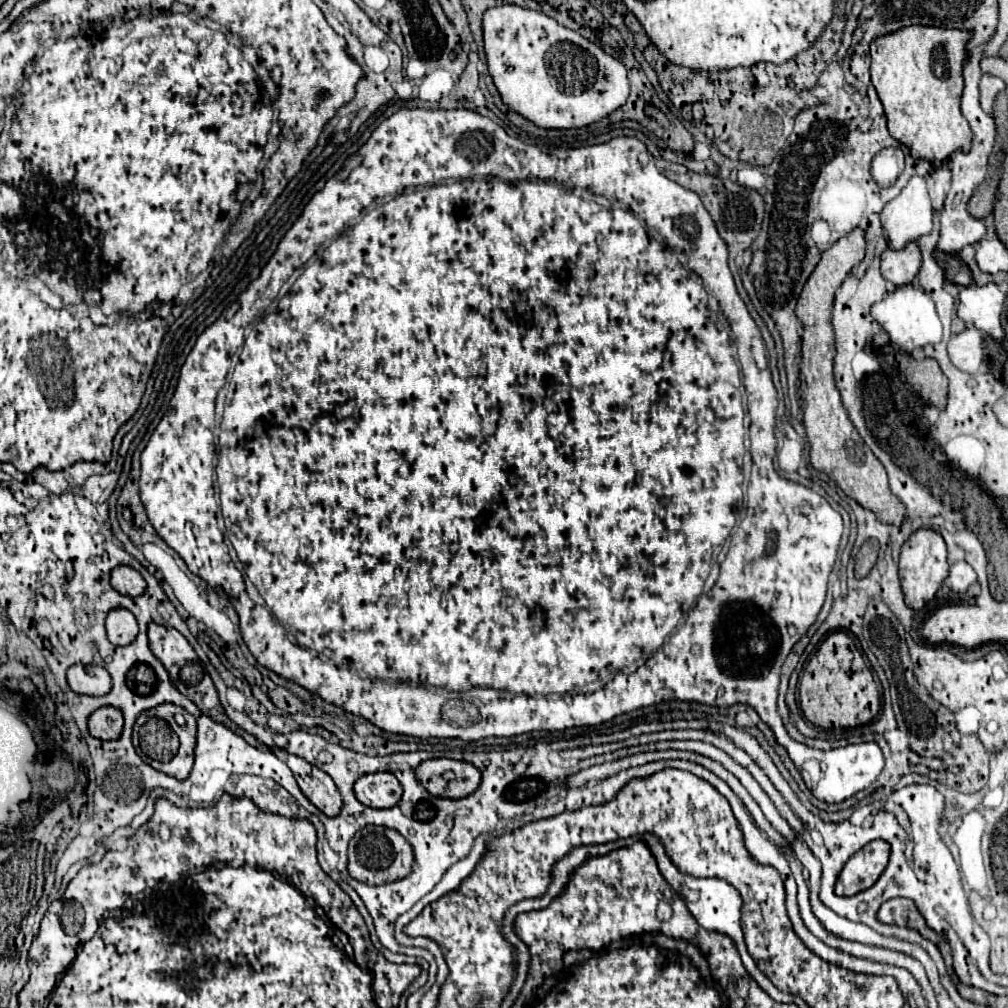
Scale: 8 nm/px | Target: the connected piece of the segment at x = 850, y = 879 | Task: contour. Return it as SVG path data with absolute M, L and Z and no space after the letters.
M873 840L865 844L859 852L855 852L847 864L843 866L837 884L835 894L837 896L853 896L861 890L871 888L881 872L887 866L891 846L885 840Z

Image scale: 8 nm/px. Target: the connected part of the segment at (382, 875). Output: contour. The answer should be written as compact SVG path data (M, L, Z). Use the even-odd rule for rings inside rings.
M365 826L349 842L349 874L365 884L385 884L399 880L411 872L413 850L409 842L395 830L383 826Z

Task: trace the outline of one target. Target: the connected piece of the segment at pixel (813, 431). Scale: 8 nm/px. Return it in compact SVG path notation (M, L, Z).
M853 230L851 234L843 236L841 240L837 240L833 246L829 246L823 254L821 254L821 262L817 264L817 268L813 270L811 278L807 280L799 300L797 300L797 308L795 308L795 314L799 316L799 320L803 322L803 350L801 350L801 366L799 366L799 384L801 384L801 410L805 412L803 414L803 426L805 426L805 432L807 432L807 440L811 444L811 464L815 470L819 472L825 472L849 498L857 500L865 510L871 510L881 522L885 524L891 524L891 526L901 526L907 518L907 508L905 504L895 496L891 494L889 490L889 484L887 484L887 474L885 474L885 468L883 464L871 454L869 446L863 442L863 438L859 436L859 432L855 430L855 426L851 424L843 404L841 404L841 398L839 398L839 392L835 388L835 380L833 380L833 368L831 368L831 362L833 362L833 354L835 354L835 348L833 348L833 328L831 328L831 308L833 308L833 296L835 296L835 290L843 284L843 280L849 276L849 272L863 260L865 256L865 236L861 230Z

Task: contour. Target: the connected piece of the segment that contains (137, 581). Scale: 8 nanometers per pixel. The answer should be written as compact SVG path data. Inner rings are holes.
M119 566L119 568L115 568L115 570L111 572L111 586L113 586L119 594L131 596L131 598L143 596L143 594L145 594L145 588L147 588L143 576L141 576L137 570L129 568L129 566Z

